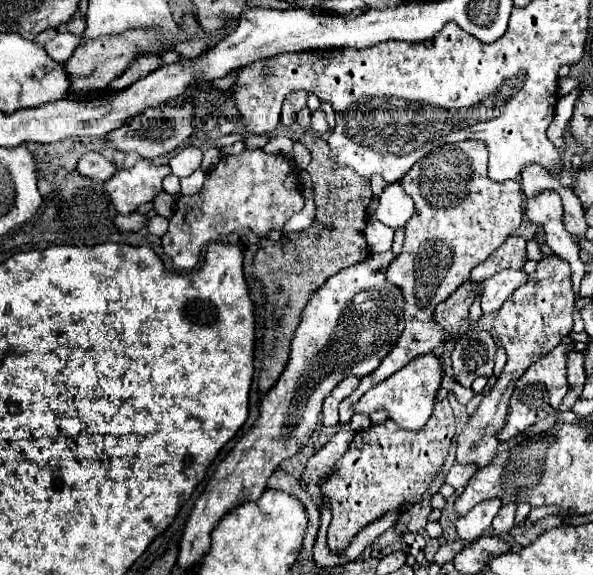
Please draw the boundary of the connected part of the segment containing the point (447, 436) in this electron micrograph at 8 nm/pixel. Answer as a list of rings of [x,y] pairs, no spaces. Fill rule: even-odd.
[[[439,400],[435,404],[433,416],[419,432],[405,432],[397,428],[393,420],[357,432],[347,452],[335,462],[333,472],[319,484],[323,504],[327,504],[333,516],[327,532],[327,546],[335,552],[345,550],[351,538],[373,520],[389,512],[407,510],[407,504],[413,506],[421,502],[425,490],[441,470],[453,436],[455,418],[449,400]]]

